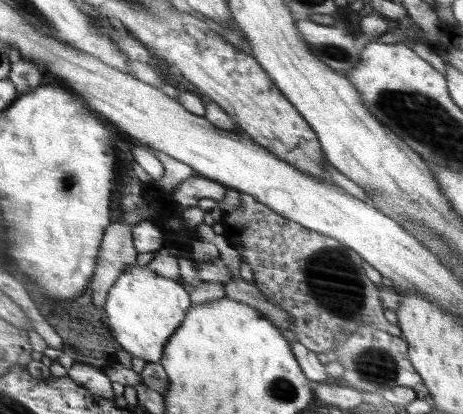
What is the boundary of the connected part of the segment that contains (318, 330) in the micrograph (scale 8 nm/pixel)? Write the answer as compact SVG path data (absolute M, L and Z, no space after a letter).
M239 191L239 194L241 205L221 220L227 229L226 236L238 251L241 263L245 261L252 267L253 283L261 294L290 314L292 327L289 330L297 336L298 343L316 354L333 352L339 347L337 338L364 326L402 336L401 329L393 327L383 317L378 287L365 277L364 259L354 249L291 221L249 193Z

